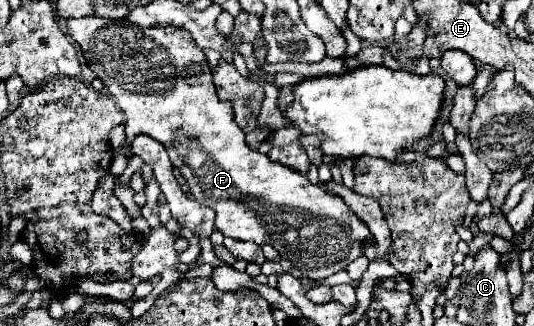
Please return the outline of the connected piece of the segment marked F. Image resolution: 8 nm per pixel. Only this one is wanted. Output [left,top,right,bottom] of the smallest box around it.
[66,17,370,279]

